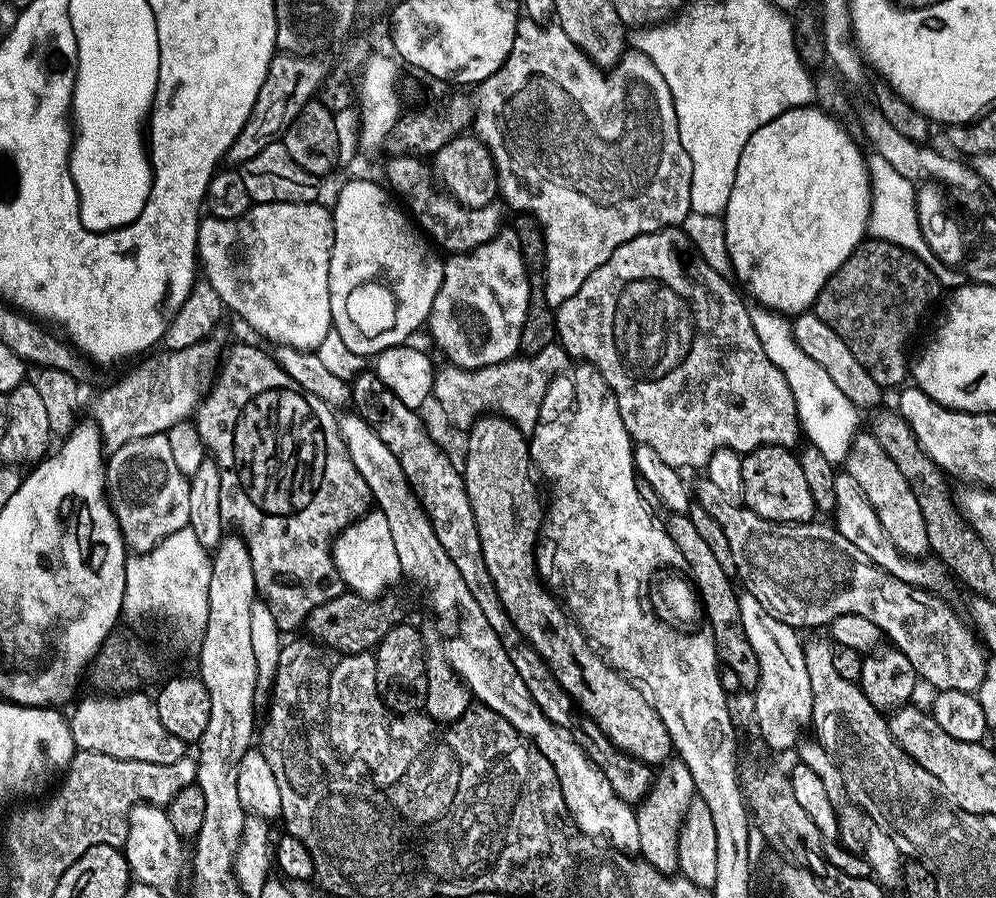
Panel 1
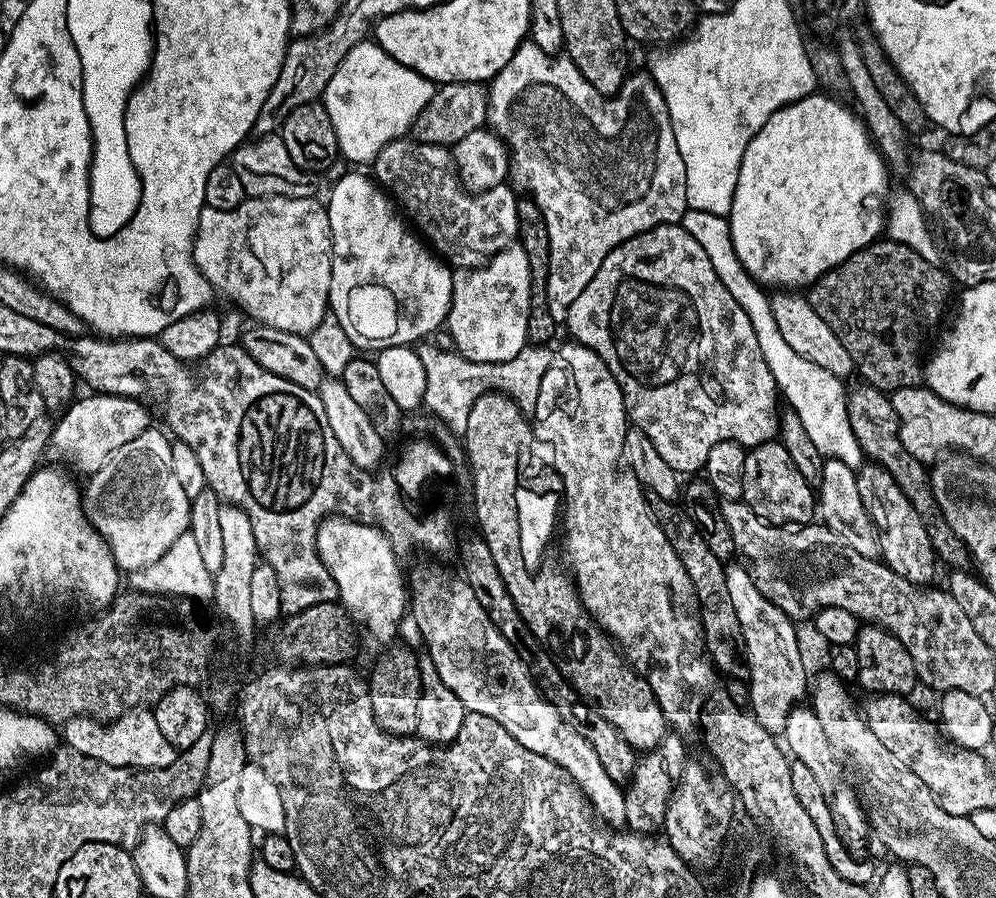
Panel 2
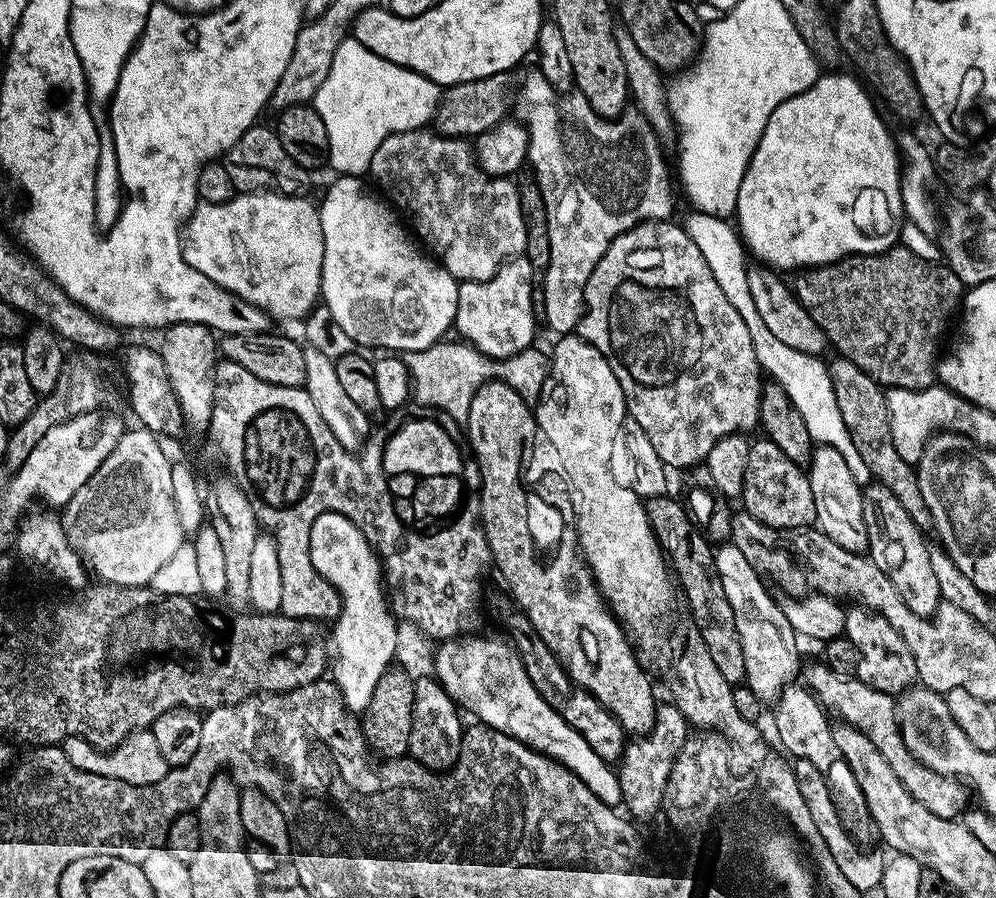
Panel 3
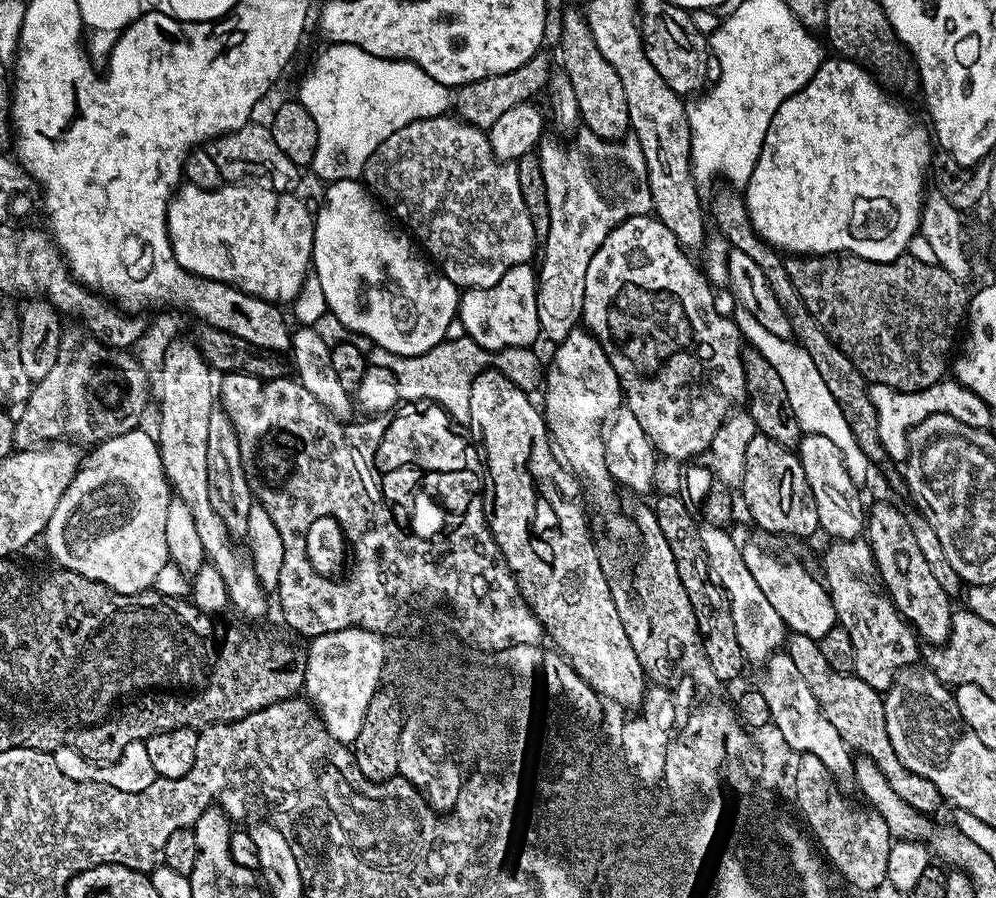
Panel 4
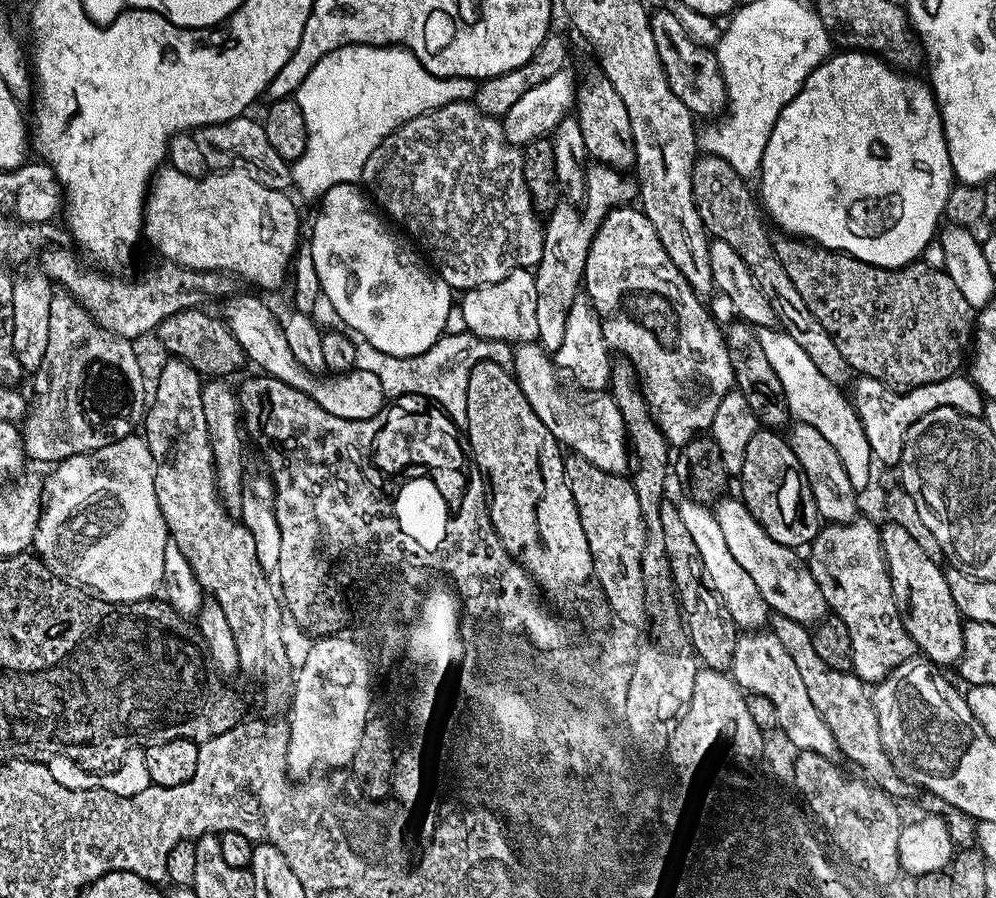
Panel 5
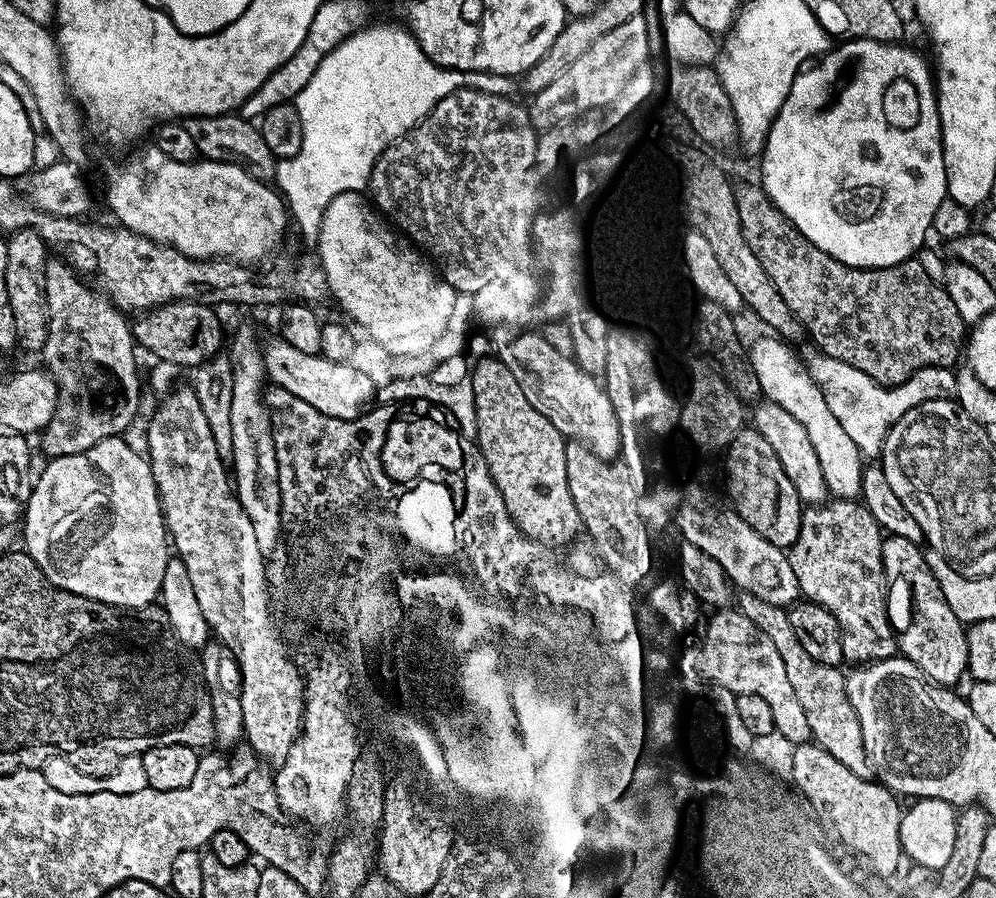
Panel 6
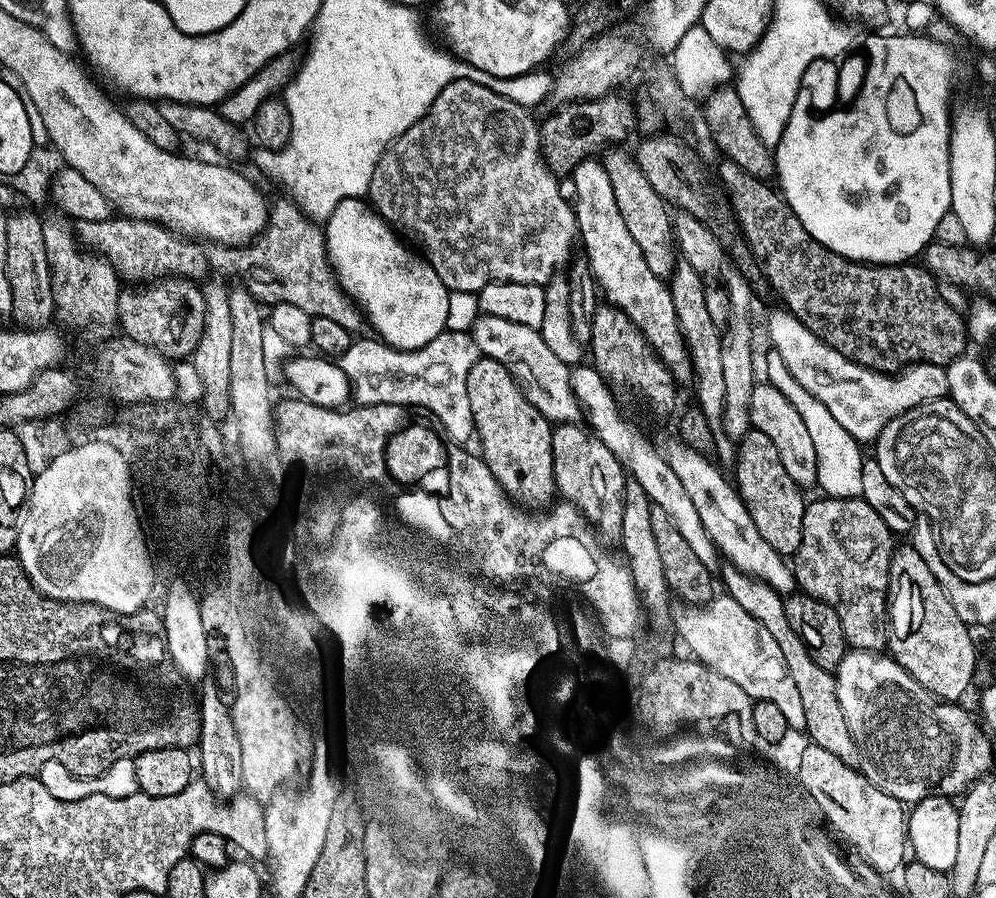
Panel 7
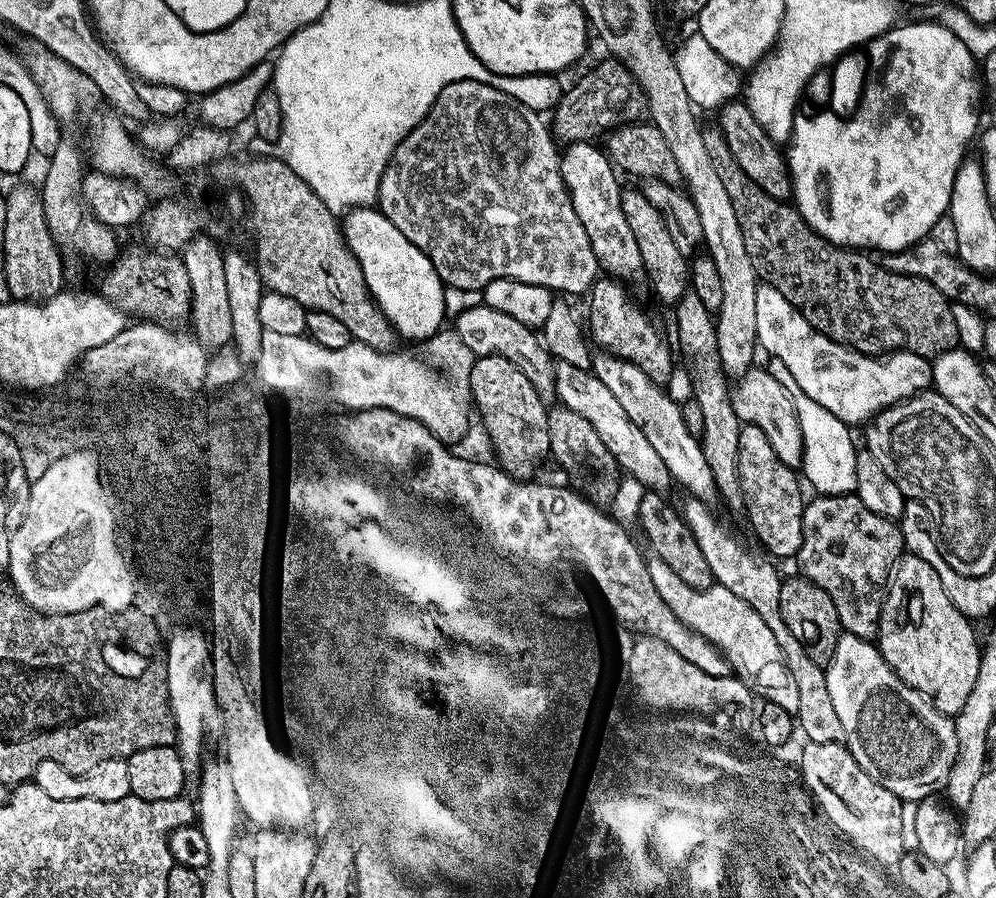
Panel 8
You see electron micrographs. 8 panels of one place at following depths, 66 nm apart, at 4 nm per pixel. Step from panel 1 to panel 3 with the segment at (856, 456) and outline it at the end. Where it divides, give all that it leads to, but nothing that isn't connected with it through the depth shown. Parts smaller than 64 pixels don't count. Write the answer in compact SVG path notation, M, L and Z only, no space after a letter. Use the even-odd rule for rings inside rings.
M872 482L863 489L864 525L868 531L867 555L894 582L894 590L902 594L902 602L914 610L914 614L931 618L941 604L938 581L934 578L930 566L929 541L924 541L925 533L915 524L914 519L906 514L902 502L886 490L879 482Z

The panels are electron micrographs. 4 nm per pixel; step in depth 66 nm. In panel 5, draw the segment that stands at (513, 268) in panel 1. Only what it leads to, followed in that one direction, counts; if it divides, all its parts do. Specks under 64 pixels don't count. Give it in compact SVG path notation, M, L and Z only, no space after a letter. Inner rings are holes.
M531 271L512 272L493 284L484 284L480 288L469 288L463 293L464 301L459 301L458 316L464 319L463 327L473 332L478 338L505 340L516 344L531 344L538 337L538 290L536 277Z

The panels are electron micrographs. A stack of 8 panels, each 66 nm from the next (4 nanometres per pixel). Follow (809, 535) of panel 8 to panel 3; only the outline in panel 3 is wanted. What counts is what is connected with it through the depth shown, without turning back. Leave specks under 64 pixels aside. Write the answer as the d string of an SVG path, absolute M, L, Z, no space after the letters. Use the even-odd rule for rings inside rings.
M863 606L849 607L845 614L843 635L854 642L854 650L858 650L855 677L866 686L895 697L917 683L914 654L910 654L910 646L906 646L902 634L898 634L898 630L894 630L894 626L890 626L890 622L886 622L886 618L882 618L877 612L871 612Z

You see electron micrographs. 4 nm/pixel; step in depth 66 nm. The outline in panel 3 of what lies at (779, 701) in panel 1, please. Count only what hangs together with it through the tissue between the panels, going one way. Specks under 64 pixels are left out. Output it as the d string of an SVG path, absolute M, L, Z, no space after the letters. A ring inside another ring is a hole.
M721 544L715 553L718 578L722 582L722 590L726 590L726 598L730 598L738 638L742 638L742 654L746 654L746 684L763 702L775 702L795 681L792 679L802 668L800 656L796 653L797 632L787 621L777 597L772 597L764 589L766 584L762 576L750 566L746 554L742 554L736 544Z

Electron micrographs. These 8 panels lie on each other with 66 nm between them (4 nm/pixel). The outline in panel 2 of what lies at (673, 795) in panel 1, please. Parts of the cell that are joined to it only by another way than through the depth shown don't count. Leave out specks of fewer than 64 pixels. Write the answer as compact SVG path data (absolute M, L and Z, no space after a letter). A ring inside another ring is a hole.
M669 732L664 736L658 747L652 748L650 752L643 753L637 759L632 779L624 788L624 801L626 802L624 824L631 831L652 834L655 828L657 831L663 825L668 803L677 791L676 779L684 772L686 764L684 744L686 742L682 736L675 732Z

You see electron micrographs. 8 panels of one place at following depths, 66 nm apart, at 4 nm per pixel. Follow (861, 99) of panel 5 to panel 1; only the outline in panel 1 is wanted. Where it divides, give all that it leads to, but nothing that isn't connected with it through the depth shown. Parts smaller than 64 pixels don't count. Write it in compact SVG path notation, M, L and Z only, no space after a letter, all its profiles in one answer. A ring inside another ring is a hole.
M815 106L786 110L782 114L778 114L778 118L766 122L766 126L754 130L754 134L750 134L750 142L746 142L746 146L742 150L742 158L738 158L738 174L734 178L734 186L730 190L730 202L726 206L722 219L733 275L735 277L737 275L748 284L751 294L757 299L755 301L761 307L787 316L797 316L809 311L815 305L822 286L832 277L838 266L844 264L853 250L859 244L864 243L869 235L868 219L872 209L872 184L868 181L868 165L865 153L860 153L860 148L856 144L859 143L844 129L841 121L829 112L824 112Z

